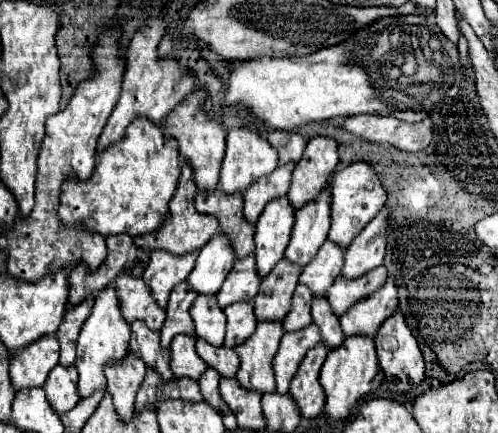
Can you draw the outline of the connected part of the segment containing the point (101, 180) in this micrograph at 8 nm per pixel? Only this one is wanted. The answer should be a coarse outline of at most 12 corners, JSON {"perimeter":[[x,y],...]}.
{"perimeter":[[148,119],[62,185],[58,217],[102,237],[170,217],[178,141]]}

